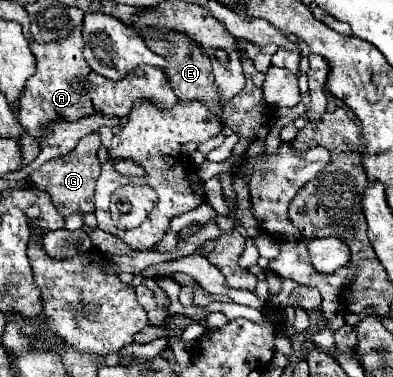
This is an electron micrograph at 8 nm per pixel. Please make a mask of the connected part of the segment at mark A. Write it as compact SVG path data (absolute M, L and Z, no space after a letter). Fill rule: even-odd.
M77 28L77 32L71 32L65 40L53 40L49 44L31 42L31 52L37 60L37 70L25 82L25 88L21 92L19 122L37 140L41 136L41 124L47 124L51 120L79 120L91 114L127 116L133 102L139 98L147 98L159 108L171 108L177 102L177 96L173 96L173 88L159 68L149 66L143 76L135 76L131 72L125 80L119 82L95 74L83 58L81 28Z

